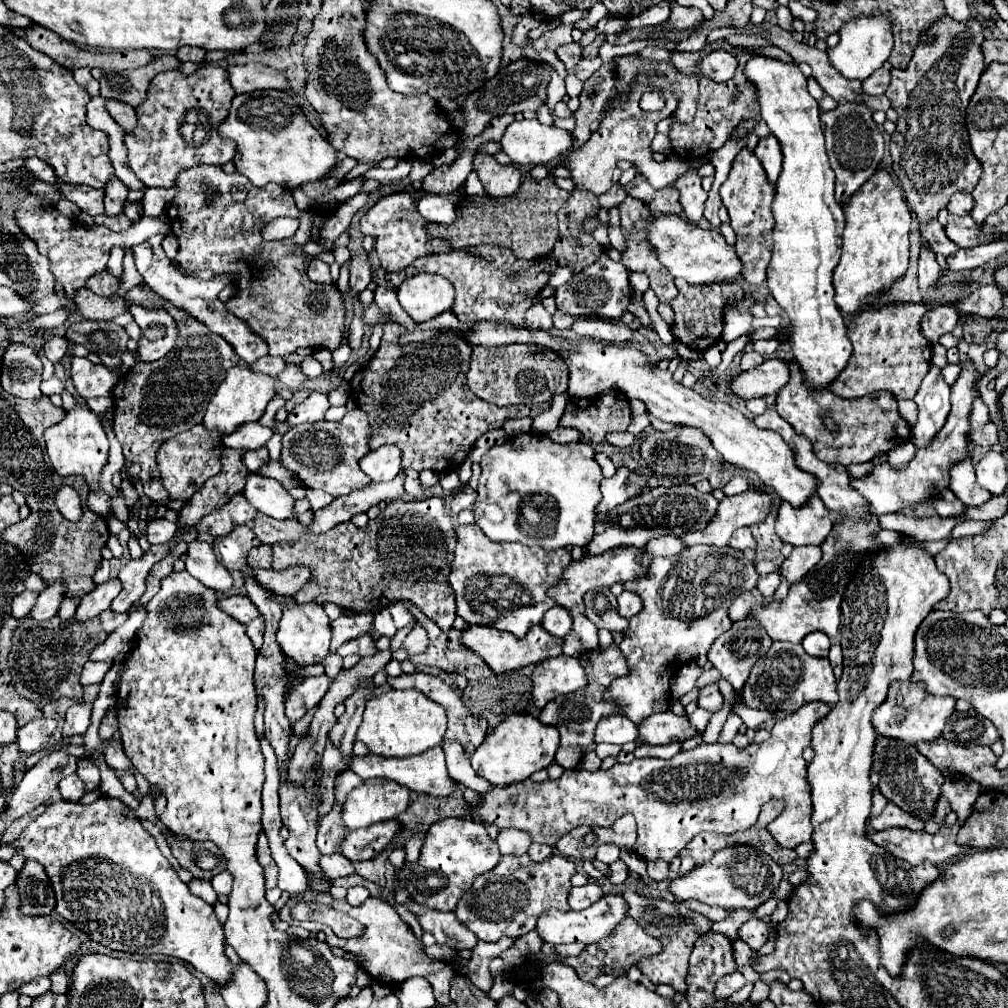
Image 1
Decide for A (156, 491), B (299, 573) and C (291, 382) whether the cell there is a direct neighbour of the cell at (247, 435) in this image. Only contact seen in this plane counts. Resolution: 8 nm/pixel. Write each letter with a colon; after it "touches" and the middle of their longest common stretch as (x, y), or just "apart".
A: apart
B: apart
C: apart

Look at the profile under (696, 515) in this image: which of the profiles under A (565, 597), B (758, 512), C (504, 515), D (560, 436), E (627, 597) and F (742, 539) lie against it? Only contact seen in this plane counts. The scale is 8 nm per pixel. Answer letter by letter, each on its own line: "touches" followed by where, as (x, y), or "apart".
A: touches (614, 546)
B: touches (706, 525)
C: touches (594, 530)
D: apart
E: apart
F: apart

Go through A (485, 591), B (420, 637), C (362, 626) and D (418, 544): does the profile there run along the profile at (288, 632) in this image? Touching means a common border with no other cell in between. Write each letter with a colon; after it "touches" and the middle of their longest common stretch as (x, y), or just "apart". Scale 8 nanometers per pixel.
A: apart
B: apart
C: touches (331, 636)
D: touches (308, 601)

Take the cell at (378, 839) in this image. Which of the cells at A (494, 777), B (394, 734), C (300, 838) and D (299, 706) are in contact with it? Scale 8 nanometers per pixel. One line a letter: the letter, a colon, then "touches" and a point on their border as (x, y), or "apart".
A: apart
B: apart
C: apart
D: apart

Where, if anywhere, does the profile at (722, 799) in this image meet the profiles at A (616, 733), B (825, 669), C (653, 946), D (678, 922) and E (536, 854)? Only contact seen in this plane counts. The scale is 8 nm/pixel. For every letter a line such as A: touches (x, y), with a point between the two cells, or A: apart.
A: apart
B: touches (808, 702)
C: apart
D: apart
E: touches (543, 843)

